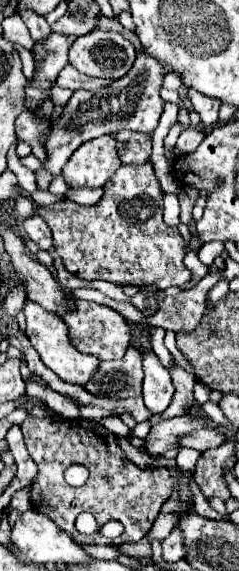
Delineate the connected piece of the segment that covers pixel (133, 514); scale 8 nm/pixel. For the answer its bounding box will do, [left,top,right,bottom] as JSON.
[21,414,173,546]

